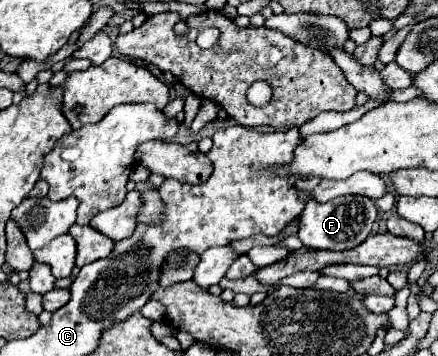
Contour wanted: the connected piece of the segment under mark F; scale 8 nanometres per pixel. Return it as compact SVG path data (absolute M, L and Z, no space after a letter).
M340 196L328 202L316 202L310 200L302 212L302 220L300 220L300 232L298 238L302 240L304 246L314 248L314 250L350 250L354 246L358 246L360 242L364 242L364 238L368 238L368 234L372 232L374 220L376 220L376 204L374 200L366 198L366 196Z

